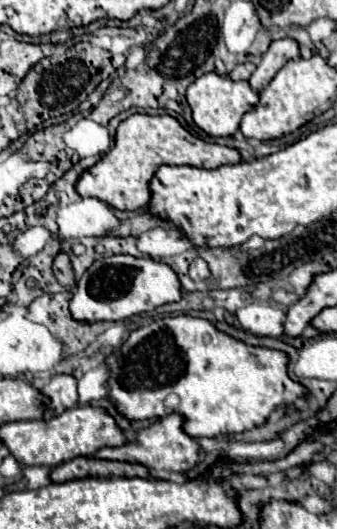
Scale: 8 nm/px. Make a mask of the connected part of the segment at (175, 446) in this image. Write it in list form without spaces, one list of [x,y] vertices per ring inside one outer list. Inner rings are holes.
[[[172,413],[154,425],[142,429],[138,439],[128,441],[120,447],[104,447],[94,457],[110,459],[110,461],[128,461],[128,463],[142,463],[148,469],[164,469],[164,471],[190,471],[198,465],[198,455],[202,453],[198,439],[190,437],[184,431],[184,417],[180,413]]]

